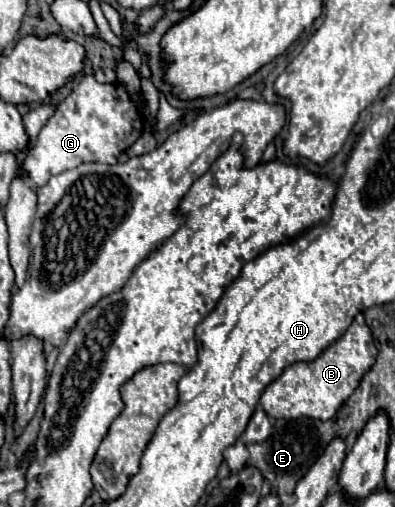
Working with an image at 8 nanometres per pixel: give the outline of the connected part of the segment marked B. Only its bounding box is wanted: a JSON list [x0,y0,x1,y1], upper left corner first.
[262,322,376,420]

